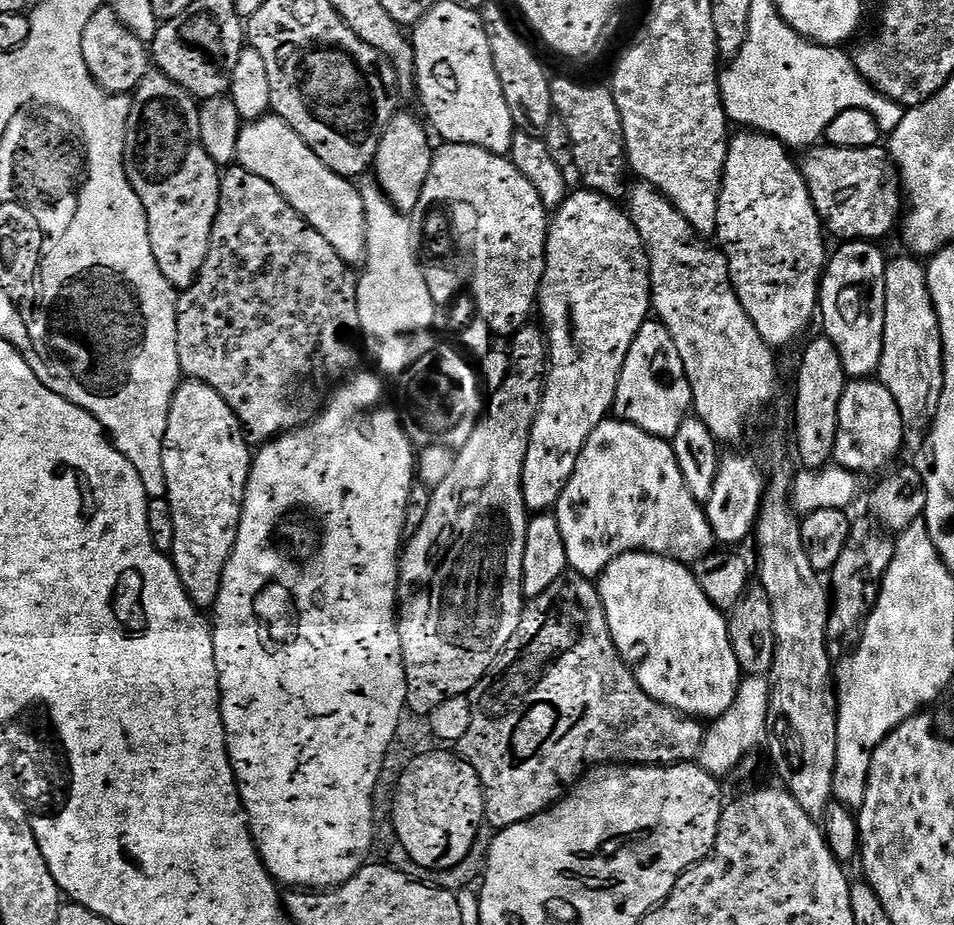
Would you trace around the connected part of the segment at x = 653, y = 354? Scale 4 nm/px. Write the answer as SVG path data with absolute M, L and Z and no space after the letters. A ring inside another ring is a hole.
M649 318L638 330L626 354L622 374L618 378L618 390L612 403L611 415L617 420L624 420L628 424L646 430L646 434L657 436L659 440L671 442L678 434L678 426L682 426L682 422L688 419L692 411L692 387L686 378L686 366L682 366L682 354L678 354L678 346L674 346L670 330L666 330L660 319Z

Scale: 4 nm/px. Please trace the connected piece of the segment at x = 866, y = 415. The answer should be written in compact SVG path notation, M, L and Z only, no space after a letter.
M856 378L845 383L842 402L838 406L838 434L834 460L848 472L863 474L888 464L900 452L906 429L894 394L876 378Z

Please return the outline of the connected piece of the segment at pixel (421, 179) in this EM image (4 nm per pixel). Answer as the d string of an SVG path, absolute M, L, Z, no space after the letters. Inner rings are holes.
M397 110L394 113L382 134L382 142L378 142L378 154L374 165L375 183L380 185L387 200L399 212L405 214L415 213L418 202L422 198L422 190L426 186L426 178L430 174L434 155L433 137L425 121L417 116L404 110Z

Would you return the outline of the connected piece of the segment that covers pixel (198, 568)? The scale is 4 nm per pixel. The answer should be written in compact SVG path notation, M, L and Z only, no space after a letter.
M197 380L181 383L168 411L162 454L168 487L166 499L174 518L174 546L170 559L176 566L176 572L180 575L180 581L184 583L188 596L204 610L211 609L215 605L220 593L224 567L234 550L244 509L248 475L252 472L254 459L253 449L248 449L247 443L249 444L249 441L240 426L240 419L213 388L199 384Z

